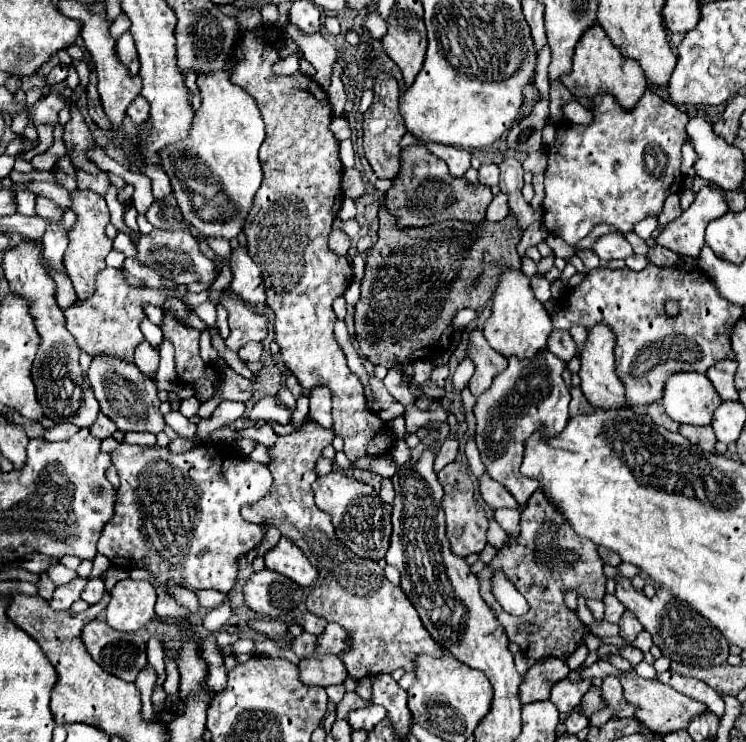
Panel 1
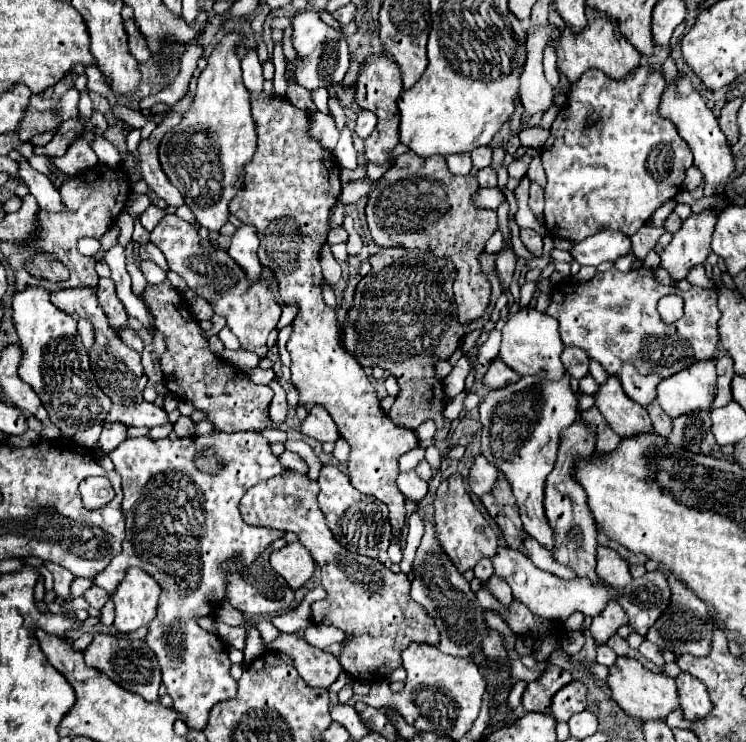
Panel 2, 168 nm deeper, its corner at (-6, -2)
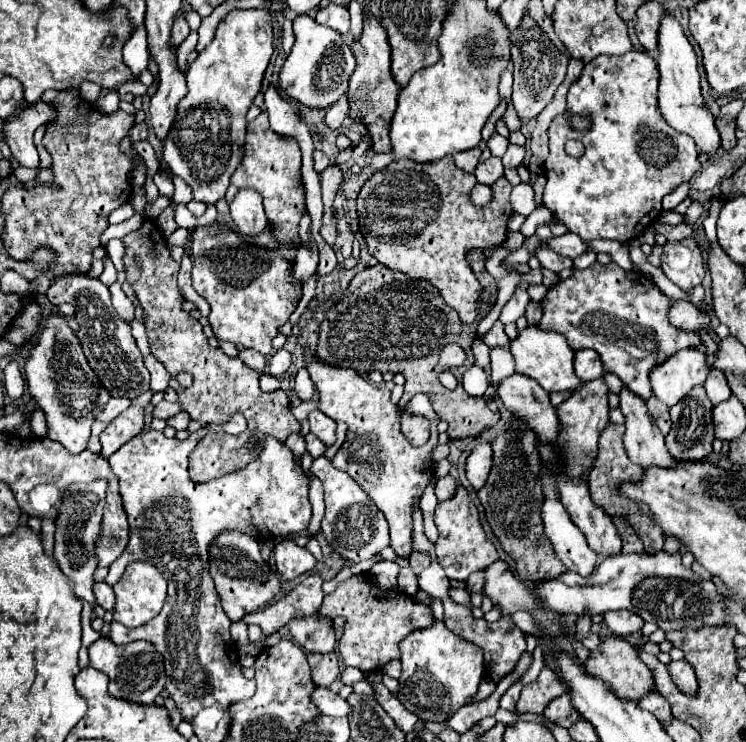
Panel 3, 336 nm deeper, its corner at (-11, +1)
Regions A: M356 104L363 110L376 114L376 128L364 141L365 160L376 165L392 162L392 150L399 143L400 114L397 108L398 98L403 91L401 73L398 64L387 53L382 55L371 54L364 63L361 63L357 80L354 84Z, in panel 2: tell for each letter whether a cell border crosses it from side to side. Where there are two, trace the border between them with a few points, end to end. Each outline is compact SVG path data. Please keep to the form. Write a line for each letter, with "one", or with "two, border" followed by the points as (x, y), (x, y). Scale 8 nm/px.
A: one

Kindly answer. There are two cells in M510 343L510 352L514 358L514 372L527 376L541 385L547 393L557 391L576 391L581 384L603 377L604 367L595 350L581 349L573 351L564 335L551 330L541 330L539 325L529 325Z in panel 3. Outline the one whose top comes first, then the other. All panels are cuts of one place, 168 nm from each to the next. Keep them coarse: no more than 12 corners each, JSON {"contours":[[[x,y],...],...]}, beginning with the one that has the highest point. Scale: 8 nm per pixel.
{"contours":[[[529,325],[510,343],[514,372],[547,393],[576,391],[564,335]],[[595,350],[574,353],[574,372],[581,384],[603,377]]]}

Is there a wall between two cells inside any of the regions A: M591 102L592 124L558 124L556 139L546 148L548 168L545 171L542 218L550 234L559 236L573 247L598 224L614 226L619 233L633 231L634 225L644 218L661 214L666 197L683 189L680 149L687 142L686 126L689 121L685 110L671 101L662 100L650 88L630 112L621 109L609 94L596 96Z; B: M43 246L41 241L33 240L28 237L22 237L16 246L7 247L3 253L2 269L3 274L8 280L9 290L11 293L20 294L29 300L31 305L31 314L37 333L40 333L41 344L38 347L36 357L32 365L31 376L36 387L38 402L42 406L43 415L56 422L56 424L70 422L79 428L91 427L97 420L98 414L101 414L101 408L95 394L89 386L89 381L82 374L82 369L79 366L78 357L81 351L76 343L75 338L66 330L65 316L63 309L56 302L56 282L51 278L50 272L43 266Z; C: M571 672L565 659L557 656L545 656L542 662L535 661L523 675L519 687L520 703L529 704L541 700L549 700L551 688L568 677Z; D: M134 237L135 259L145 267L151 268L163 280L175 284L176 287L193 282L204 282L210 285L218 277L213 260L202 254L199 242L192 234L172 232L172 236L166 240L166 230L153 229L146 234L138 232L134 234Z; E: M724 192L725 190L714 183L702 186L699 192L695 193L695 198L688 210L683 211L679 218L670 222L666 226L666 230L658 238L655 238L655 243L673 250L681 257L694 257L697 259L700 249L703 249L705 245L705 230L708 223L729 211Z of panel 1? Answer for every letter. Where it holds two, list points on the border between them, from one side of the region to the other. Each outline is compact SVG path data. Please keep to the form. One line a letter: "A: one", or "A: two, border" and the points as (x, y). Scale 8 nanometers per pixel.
A: one
B: one
C: one
D: one
E: one

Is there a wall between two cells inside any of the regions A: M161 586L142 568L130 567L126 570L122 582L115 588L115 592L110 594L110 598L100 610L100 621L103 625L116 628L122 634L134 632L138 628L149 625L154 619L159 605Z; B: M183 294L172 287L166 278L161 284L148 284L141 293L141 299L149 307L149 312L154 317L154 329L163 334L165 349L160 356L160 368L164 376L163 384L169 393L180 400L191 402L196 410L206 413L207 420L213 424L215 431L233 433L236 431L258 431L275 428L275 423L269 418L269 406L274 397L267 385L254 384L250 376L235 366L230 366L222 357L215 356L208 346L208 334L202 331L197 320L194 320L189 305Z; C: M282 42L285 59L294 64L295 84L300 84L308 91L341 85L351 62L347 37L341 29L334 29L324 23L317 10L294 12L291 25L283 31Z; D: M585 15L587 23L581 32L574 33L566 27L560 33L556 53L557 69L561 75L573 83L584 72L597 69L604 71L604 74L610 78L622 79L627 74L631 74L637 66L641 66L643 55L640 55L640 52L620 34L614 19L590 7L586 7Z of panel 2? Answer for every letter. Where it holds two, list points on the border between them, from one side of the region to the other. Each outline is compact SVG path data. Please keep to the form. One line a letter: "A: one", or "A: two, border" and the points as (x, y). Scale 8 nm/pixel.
A: two, border (113, 592), (111, 596), (115, 613), (112, 621), (113, 624)
B: one
C: two, border (291, 25), (291, 45), (296, 54), (295, 58), (291, 61)
D: one

